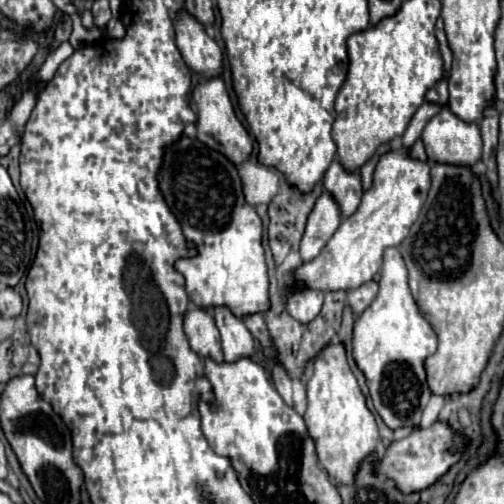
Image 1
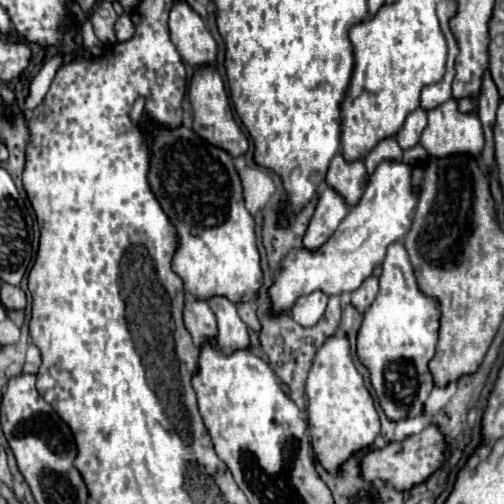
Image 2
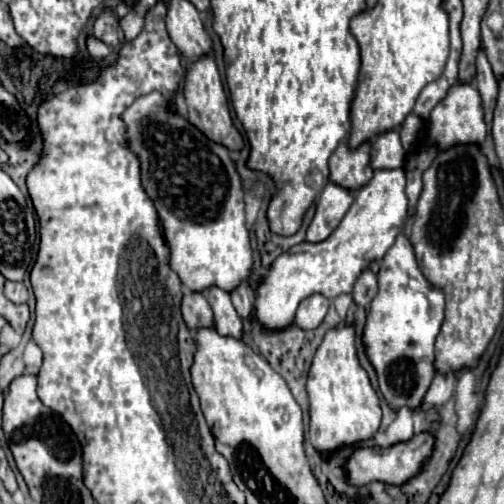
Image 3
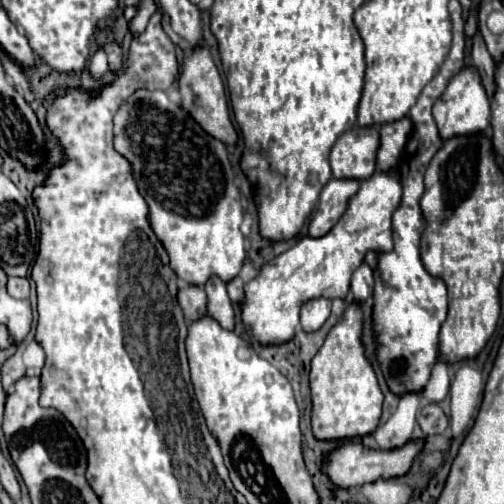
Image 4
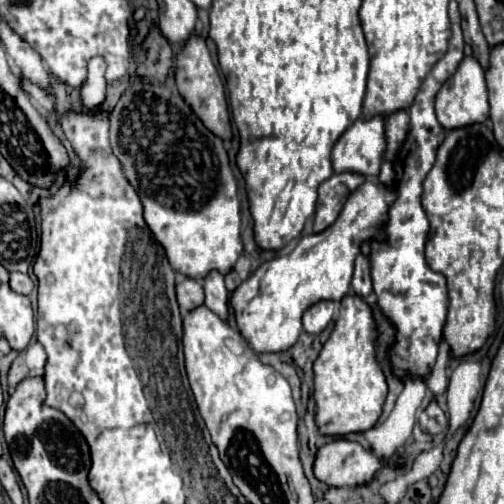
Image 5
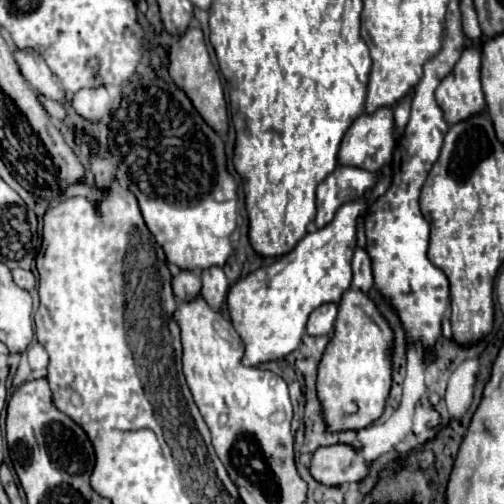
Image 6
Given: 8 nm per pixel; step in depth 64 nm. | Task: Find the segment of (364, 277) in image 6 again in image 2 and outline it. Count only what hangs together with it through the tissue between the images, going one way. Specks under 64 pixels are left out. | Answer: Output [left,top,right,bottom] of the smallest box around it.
[352,276,378,312]

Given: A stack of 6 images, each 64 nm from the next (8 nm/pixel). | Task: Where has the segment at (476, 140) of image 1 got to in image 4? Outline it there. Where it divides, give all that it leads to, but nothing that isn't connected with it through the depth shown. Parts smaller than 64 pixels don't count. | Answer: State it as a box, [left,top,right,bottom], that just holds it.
[434,66,490,140]

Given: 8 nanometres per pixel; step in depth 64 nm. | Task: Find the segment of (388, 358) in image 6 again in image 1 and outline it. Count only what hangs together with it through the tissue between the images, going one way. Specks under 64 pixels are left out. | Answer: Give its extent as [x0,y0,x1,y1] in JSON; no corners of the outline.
[304,342,380,484]

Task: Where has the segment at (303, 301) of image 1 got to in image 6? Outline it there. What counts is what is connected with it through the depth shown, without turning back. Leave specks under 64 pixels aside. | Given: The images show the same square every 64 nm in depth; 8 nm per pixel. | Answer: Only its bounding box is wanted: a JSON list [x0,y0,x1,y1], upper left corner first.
[306,304,338,336]

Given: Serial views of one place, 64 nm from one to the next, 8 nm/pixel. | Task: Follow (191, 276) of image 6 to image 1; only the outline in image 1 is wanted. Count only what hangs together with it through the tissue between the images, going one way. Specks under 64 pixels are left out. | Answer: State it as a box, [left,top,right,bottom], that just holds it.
[184,306,222,362]

